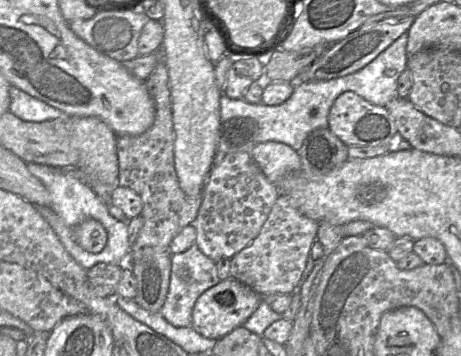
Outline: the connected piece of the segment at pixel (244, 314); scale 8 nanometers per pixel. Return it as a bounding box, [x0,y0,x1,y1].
[191,278,262,340]

